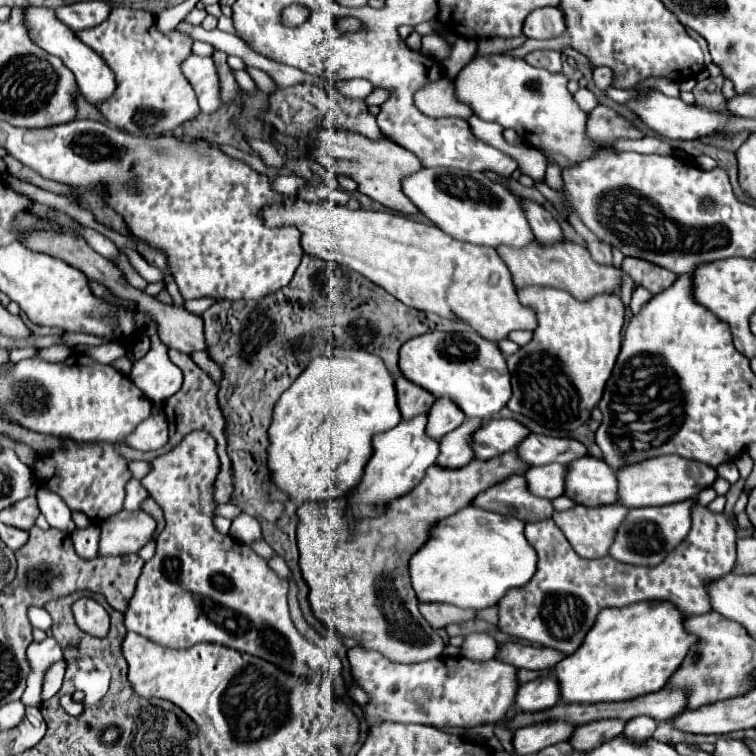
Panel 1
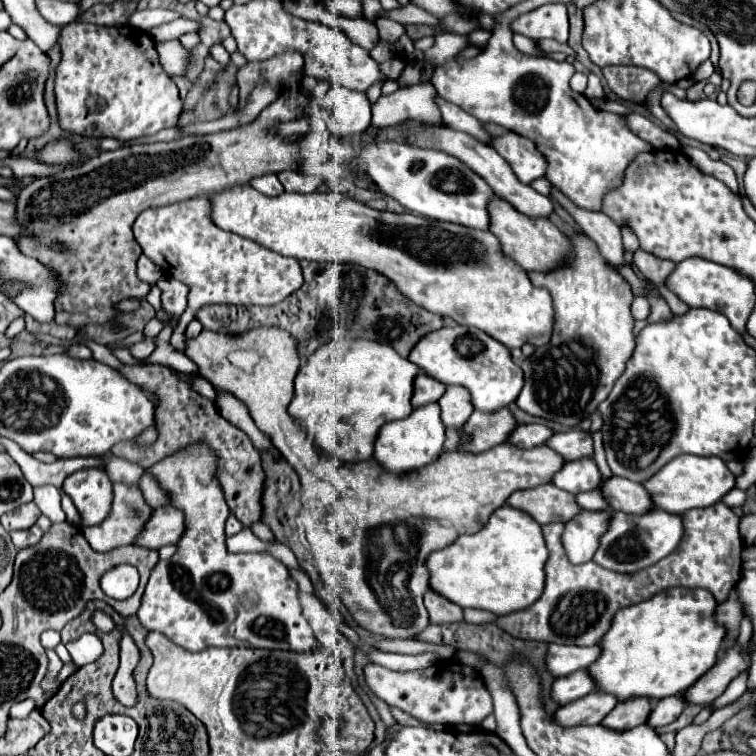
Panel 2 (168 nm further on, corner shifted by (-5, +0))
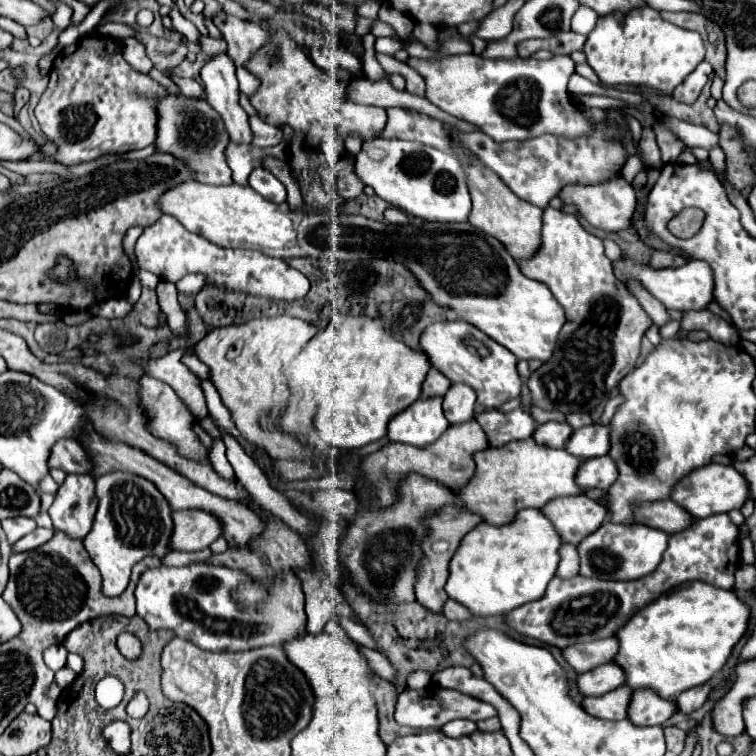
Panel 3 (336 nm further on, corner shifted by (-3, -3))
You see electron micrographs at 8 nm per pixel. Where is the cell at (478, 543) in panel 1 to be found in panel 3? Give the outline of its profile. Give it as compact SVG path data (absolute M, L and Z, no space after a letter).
M538 508L518 512L512 524L492 526L482 522L464 536L458 552L454 554L446 592L476 616L508 614L514 608L544 596L560 562L560 546L560 534Z

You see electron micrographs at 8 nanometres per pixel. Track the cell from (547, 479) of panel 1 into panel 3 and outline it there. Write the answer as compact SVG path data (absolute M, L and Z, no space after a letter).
M600 456L600 458L590 458L582 462L576 474L576 482L584 492L590 488L606 490L614 484L616 476L618 476L616 462L610 456Z

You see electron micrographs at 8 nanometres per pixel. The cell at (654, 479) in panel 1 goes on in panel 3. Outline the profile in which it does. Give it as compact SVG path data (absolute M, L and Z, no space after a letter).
M708 464L704 468L694 470L690 476L680 480L680 484L672 492L672 500L696 518L708 518L712 514L728 514L730 510L740 510L748 498L750 488L744 476L736 468L724 464Z

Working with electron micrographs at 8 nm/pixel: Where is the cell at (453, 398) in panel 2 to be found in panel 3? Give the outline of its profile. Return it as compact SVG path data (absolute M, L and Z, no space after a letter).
M452 384L444 396L444 416L450 424L468 422L474 416L476 392L468 384Z

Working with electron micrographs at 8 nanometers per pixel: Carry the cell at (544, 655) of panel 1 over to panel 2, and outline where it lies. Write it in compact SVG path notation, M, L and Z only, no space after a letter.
M550 643L544 663L546 663L546 669L550 675L564 677L564 675L570 675L578 669L586 669L598 655L600 655L598 645L576 647L576 645Z

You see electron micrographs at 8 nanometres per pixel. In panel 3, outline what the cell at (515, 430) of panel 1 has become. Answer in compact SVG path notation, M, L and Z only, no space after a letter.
M546 422L534 432L534 440L548 448L564 448L572 436L572 426L568 422Z

